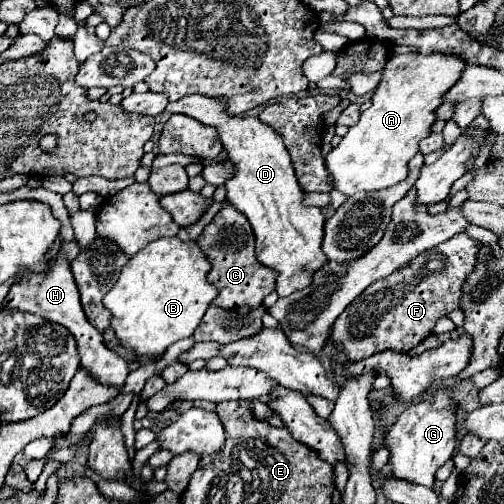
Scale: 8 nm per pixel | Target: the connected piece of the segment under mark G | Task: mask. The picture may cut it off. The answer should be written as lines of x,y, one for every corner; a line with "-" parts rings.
435,391
433,399
409,405
399,419
393,423
385,437
385,447
389,449
389,475
393,479
405,479
415,485
435,487
435,473
453,457
455,451
455,423
457,417
453,413
455,401
447,391

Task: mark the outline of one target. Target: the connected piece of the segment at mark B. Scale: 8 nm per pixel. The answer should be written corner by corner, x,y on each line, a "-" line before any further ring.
165,237
165,239
151,241
135,257
131,257
127,261
127,265
123,267
113,289
103,297
105,309
109,309
113,315
111,327
115,331
119,345
133,351
137,357
147,357
147,359
157,357
159,359
159,357
163,357
163,353
167,351
169,345
173,345
185,337
191,337
195,333
195,329
199,327
207,307
217,297
217,289
207,281
209,269
211,269
211,265
209,265
205,253
197,247
197,243
195,241
185,243
177,237

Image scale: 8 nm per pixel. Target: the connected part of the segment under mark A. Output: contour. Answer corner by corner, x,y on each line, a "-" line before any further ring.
407,53
407,55
389,57
389,61
385,63
381,83
379,83
377,91
373,93
371,107
361,113
359,123
349,127
349,131
341,139
341,143
335,149
331,149
325,157
325,167
327,167
329,175
333,177
333,189
347,197
353,197
359,191
365,191
365,193
379,191
379,189
387,189
387,187
403,181
407,177
409,161
419,151
417,149
419,141
431,133
431,125
437,119
433,111
441,105
443,93
459,79
463,69
465,69
463,59
453,57
453,55
451,57
441,55
441,53
435,53
435,55

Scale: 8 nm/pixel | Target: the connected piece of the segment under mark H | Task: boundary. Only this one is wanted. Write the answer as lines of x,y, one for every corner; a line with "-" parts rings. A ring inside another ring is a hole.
57,259
57,263
53,265
53,271
25,277
19,285
13,285
7,293
7,297
3,299
3,307
33,313
51,323
63,325
77,341
77,351
79,351
79,361
81,361
83,371
87,371
101,385
109,385
115,389
121,389
125,385
125,379
129,375
127,363
123,357
119,357
117,353
113,353
105,347
101,333
97,333
95,327
87,321
83,307
79,303
79,291
73,281
71,267
69,267
69,263
65,263
65,259

